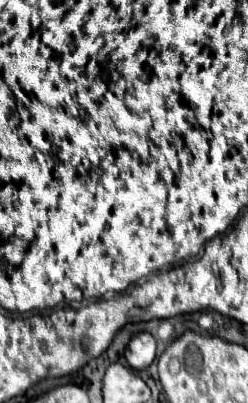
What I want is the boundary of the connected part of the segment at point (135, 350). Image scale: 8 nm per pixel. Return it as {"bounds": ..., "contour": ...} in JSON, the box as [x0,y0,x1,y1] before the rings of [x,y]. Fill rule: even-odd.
{"bounds":[125,332,155,370],"contour":[[[137,332],[125,348],[125,358],[133,370],[143,370],[151,366],[151,362],[155,360],[155,352],[155,338],[149,332]]]}

